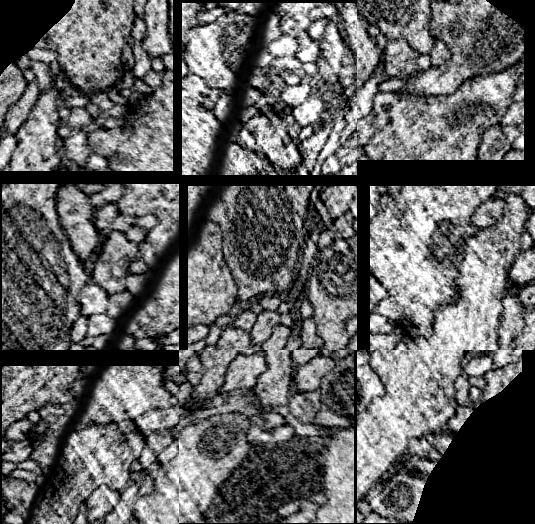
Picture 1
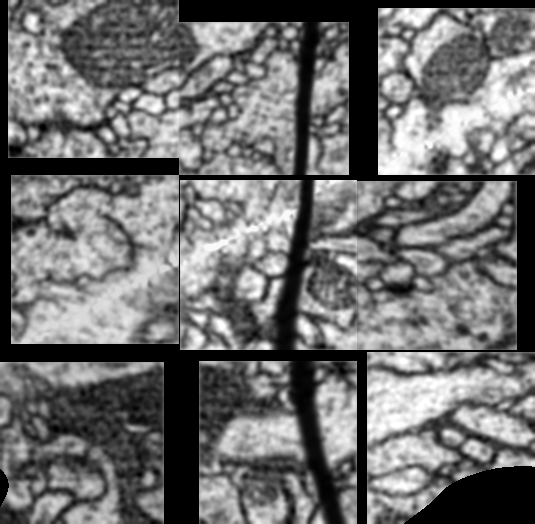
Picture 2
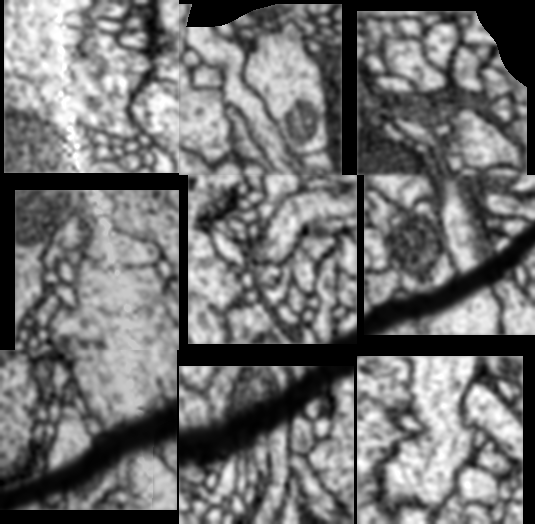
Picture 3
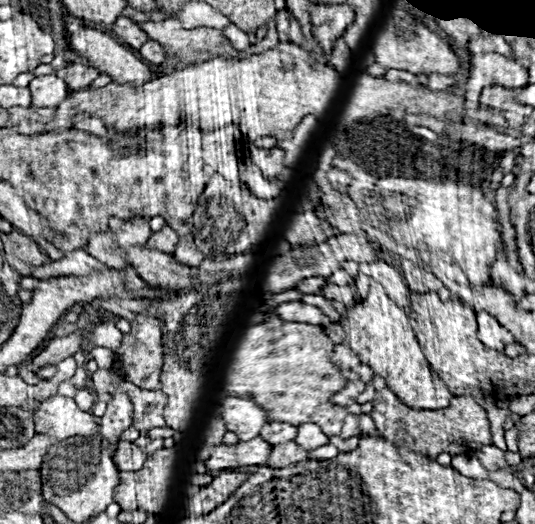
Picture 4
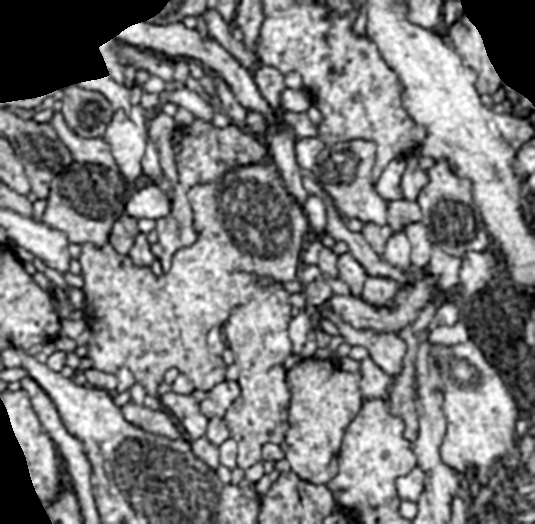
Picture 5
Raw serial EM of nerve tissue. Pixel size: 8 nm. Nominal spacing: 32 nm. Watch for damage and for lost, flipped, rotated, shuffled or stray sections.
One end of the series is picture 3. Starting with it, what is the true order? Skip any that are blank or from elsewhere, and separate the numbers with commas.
3, 5, 2, 4, 1

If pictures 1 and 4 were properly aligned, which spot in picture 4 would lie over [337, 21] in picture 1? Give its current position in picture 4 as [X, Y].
[29, 359]

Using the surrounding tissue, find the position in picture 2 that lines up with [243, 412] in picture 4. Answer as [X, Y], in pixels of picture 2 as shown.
[188, 155]

